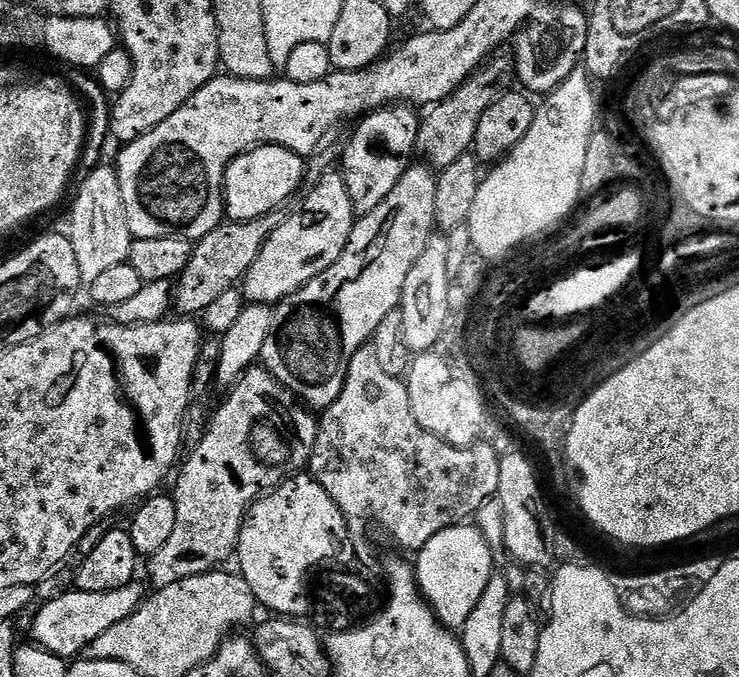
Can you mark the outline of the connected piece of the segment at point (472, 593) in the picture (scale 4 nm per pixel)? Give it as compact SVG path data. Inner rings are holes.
M465 522L444 528L434 534L434 538L430 538L424 548L419 549L414 579L425 601L444 627L460 630L485 592L494 574L492 548L488 544L489 537L479 527Z

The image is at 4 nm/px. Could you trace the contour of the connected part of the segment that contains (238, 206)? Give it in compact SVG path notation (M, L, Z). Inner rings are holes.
M280 142L261 144L235 156L224 175L224 210L229 220L249 220L267 212L275 212L285 207L284 203L295 194L306 180L306 160L301 153Z

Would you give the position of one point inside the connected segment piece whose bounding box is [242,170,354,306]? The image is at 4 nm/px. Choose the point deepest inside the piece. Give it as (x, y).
(310, 241)

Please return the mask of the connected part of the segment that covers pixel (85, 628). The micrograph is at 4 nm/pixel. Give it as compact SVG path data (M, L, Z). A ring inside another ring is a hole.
M139 582L126 585L125 588L110 590L102 594L69 590L63 596L41 603L40 613L32 620L32 636L39 647L56 656L76 658L87 649L98 634L106 634L110 626L122 622L136 608L139 608L146 599L146 591Z

